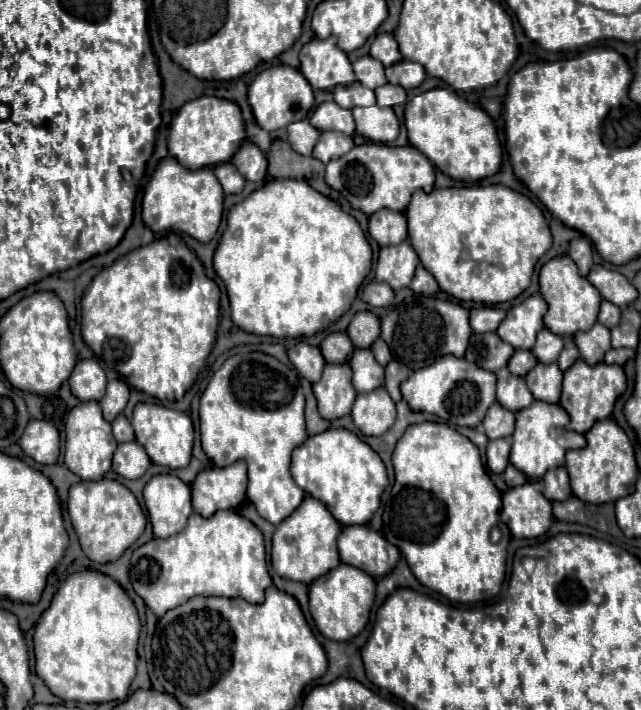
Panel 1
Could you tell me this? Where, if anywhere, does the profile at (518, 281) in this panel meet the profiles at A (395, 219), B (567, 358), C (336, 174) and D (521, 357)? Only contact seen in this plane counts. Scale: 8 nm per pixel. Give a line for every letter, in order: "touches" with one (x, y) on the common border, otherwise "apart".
A: touches (406, 225)
B: apart
C: touches (414, 192)
D: apart

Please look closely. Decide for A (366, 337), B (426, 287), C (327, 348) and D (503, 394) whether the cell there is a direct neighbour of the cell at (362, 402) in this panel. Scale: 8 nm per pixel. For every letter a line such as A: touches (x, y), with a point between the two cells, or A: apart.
A: apart
B: apart
C: apart
D: apart

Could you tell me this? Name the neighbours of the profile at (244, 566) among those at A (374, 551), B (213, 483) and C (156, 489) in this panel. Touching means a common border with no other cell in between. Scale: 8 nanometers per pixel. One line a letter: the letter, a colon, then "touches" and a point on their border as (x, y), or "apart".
A: apart
B: touches (213, 514)
C: touches (178, 532)

